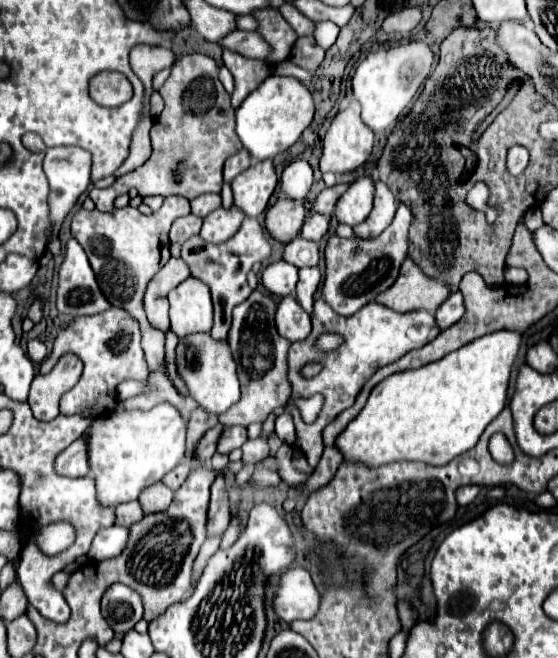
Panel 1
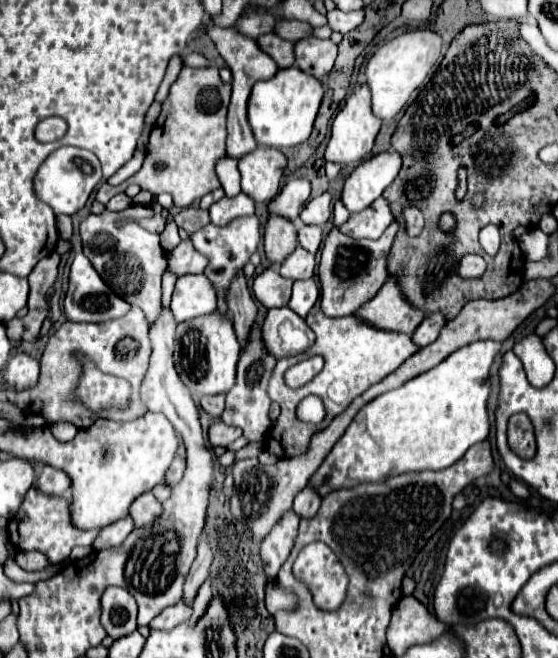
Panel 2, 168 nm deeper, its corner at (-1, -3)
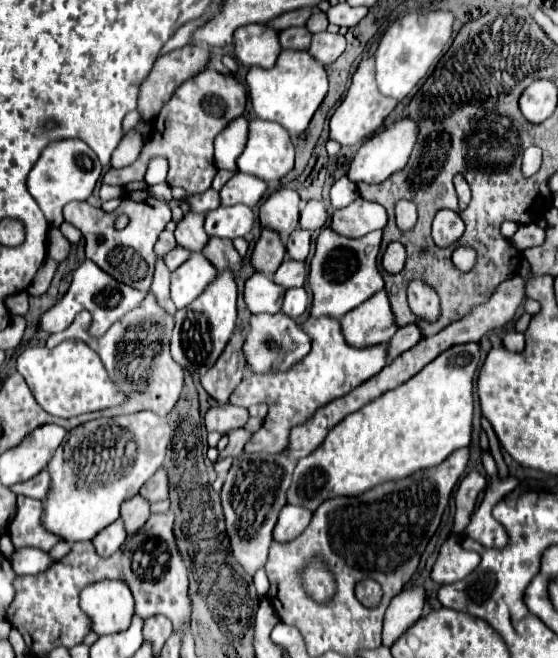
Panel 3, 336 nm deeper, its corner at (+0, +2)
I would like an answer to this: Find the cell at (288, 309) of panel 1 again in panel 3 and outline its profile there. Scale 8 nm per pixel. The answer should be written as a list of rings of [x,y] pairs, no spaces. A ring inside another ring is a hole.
[[[258,314],[250,318],[246,336],[244,336],[244,360],[252,372],[278,372],[290,370],[298,360],[302,360],[310,352],[310,338],[302,332],[302,328],[286,314]]]

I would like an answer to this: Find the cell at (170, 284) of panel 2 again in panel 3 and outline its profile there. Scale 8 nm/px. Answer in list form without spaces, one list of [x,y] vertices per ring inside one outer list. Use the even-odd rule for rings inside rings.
[[[176,246],[176,248],[166,256],[166,264],[168,264],[170,270],[174,270],[174,268],[178,268],[178,266],[188,258],[188,256],[190,256],[188,250],[184,250],[182,246]]]

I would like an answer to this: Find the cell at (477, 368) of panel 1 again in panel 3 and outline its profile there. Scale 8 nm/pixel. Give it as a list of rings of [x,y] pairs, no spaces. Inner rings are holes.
[[[478,344],[452,346],[402,386],[346,416],[330,430],[318,450],[298,462],[290,490],[286,492],[286,502],[306,506],[314,512],[324,500],[364,494],[382,482],[434,468],[454,450],[466,448],[472,434],[472,380],[478,362]]]

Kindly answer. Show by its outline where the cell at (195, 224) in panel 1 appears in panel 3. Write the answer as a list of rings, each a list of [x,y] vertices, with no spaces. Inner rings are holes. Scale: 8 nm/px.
[[[206,190],[202,194],[194,194],[194,196],[188,196],[190,200],[190,210],[192,212],[202,212],[206,214],[208,210],[214,210],[220,206],[220,198],[218,198],[218,192],[216,190]]]

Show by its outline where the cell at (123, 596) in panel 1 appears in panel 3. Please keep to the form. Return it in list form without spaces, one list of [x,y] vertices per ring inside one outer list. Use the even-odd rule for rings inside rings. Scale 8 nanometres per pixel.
[[[104,578],[88,584],[80,592],[80,606],[98,636],[126,630],[134,614],[132,592],[122,580]]]

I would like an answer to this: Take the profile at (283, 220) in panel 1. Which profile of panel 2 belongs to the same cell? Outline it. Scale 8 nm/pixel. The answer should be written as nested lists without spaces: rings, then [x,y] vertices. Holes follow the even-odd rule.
[[[271,215],[269,221],[265,223],[263,243],[265,243],[265,253],[267,253],[269,261],[273,261],[273,263],[285,261],[285,257],[291,255],[299,243],[295,223],[287,217]]]

